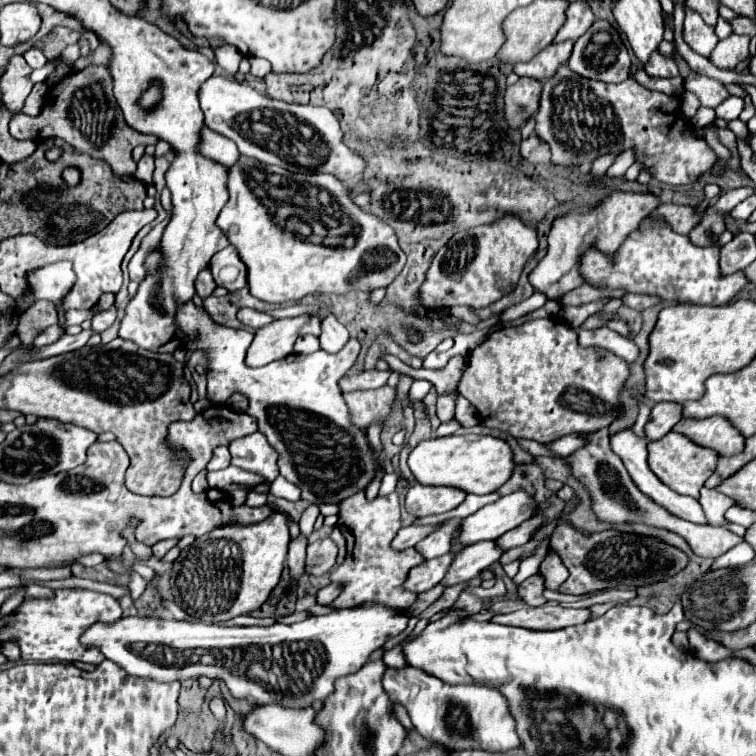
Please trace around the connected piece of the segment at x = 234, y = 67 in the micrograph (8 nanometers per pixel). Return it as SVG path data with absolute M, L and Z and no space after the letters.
M226 44L222 47L213 49L216 62L232 76L238 71L243 55L236 47Z

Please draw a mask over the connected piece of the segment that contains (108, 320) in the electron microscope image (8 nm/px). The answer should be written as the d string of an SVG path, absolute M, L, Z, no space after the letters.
M113 305L110 309L103 311L101 313L97 313L92 318L91 328L95 331L95 333L101 333L110 327L117 318L117 309Z

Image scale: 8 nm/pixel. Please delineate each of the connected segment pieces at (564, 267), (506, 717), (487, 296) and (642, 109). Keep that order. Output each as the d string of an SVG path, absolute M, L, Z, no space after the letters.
M614 191L610 193L604 203L594 207L590 213L576 213L576 215L564 215L554 221L552 231L548 235L548 253L546 257L536 265L536 269L530 273L530 283L536 291L544 293L550 301L560 301L562 295L574 291L576 287L584 285L584 277L580 273L582 257L588 249L598 249L604 255L612 257L620 245L626 241L626 237L640 227L640 223L660 205L660 199L652 193L624 193Z
M414 667L386 669L382 683L390 701L406 707L416 731L424 739L442 743L454 751L510 751L520 747L520 737L516 733L516 721L510 713L508 699L496 689L484 685L448 685Z
M506 217L498 223L460 231L434 255L426 279L418 289L418 301L428 311L454 305L468 305L474 309L488 307L514 291L522 269L536 249L536 231L526 227L518 217Z
M560 67L558 75L554 75L554 79L550 79L550 83L544 85L540 109L534 119L534 135L548 143L552 153L550 161L560 167L576 167L586 161L594 161L596 157L606 153L620 155L628 149L634 149L634 159L642 163L644 171L648 171L654 179L668 185L686 185L694 183L718 159L716 153L700 137L692 135L692 127L688 127L690 119L682 113L678 97L660 91L650 91L636 83L632 77L618 85L606 85L592 79L578 79L578 75L572 75L568 67Z

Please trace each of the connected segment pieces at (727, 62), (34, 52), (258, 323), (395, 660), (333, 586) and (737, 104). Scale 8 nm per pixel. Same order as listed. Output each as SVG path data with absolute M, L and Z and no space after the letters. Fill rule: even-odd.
M732 33L730 37L718 41L716 49L710 55L710 61L720 69L734 69L748 57L748 45L750 45L748 35Z
M32 47L32 49L24 55L24 59L26 59L26 63L28 63L32 69L40 69L40 67L44 67L44 63L46 63L46 57L44 57L44 53L42 53L40 47Z
M240 309L240 311L238 311L238 319L240 319L240 323L242 323L246 329L262 329L262 327L266 327L268 323L274 321L270 315L260 313L260 311L254 311L254 309Z
M398 643L394 649L390 649L390 651L386 651L384 655L382 655L382 663L386 665L386 667L402 667L402 665L406 665L406 661L402 659L402 647L400 647L402 643Z
M330 583L330 585L322 587L318 591L318 603L320 605L330 605L340 595L340 591L342 591L342 583Z
M730 95L722 105L716 107L716 117L724 121L732 121L732 119L738 119L742 109L744 109L744 99Z

